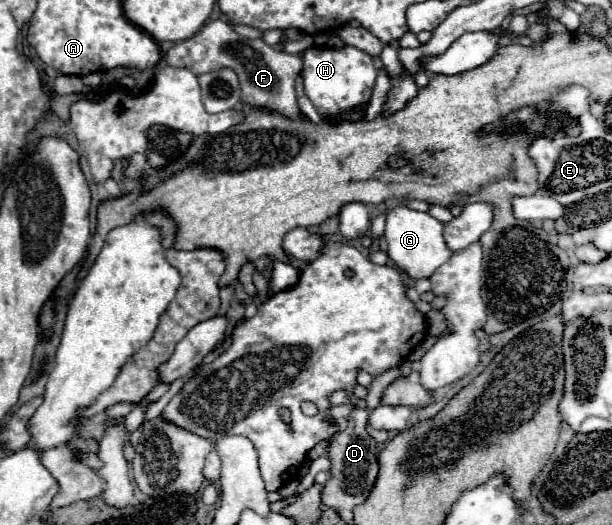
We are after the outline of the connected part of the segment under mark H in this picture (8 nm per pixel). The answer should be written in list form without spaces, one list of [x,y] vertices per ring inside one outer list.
[[[345,45],[341,49],[333,47],[311,47],[303,55],[303,85],[305,93],[319,111],[319,115],[339,121],[339,119],[359,119],[361,113],[357,107],[365,105],[371,99],[373,83],[377,77],[377,69],[369,53]]]

